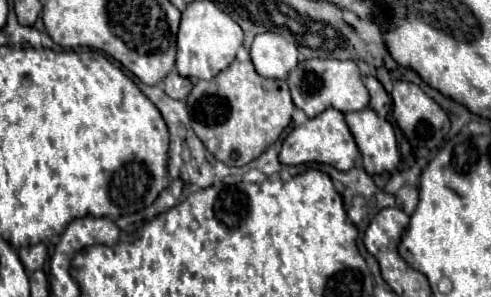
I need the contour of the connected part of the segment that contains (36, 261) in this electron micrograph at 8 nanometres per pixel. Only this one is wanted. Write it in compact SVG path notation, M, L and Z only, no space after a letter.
M46 244L26 246L26 248L18 250L18 256L20 256L20 260L28 272L36 272L44 266L46 256L48 256L48 248L46 248Z

